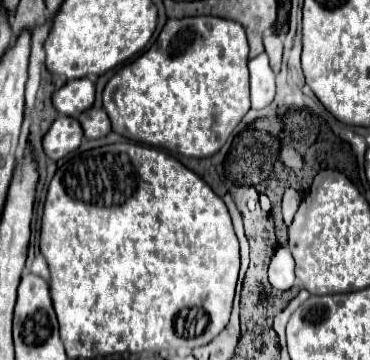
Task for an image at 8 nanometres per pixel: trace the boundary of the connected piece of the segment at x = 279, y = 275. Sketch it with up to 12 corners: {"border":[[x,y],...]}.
{"border":[[281,246],[269,264],[275,290],[295,286],[295,262]]}

